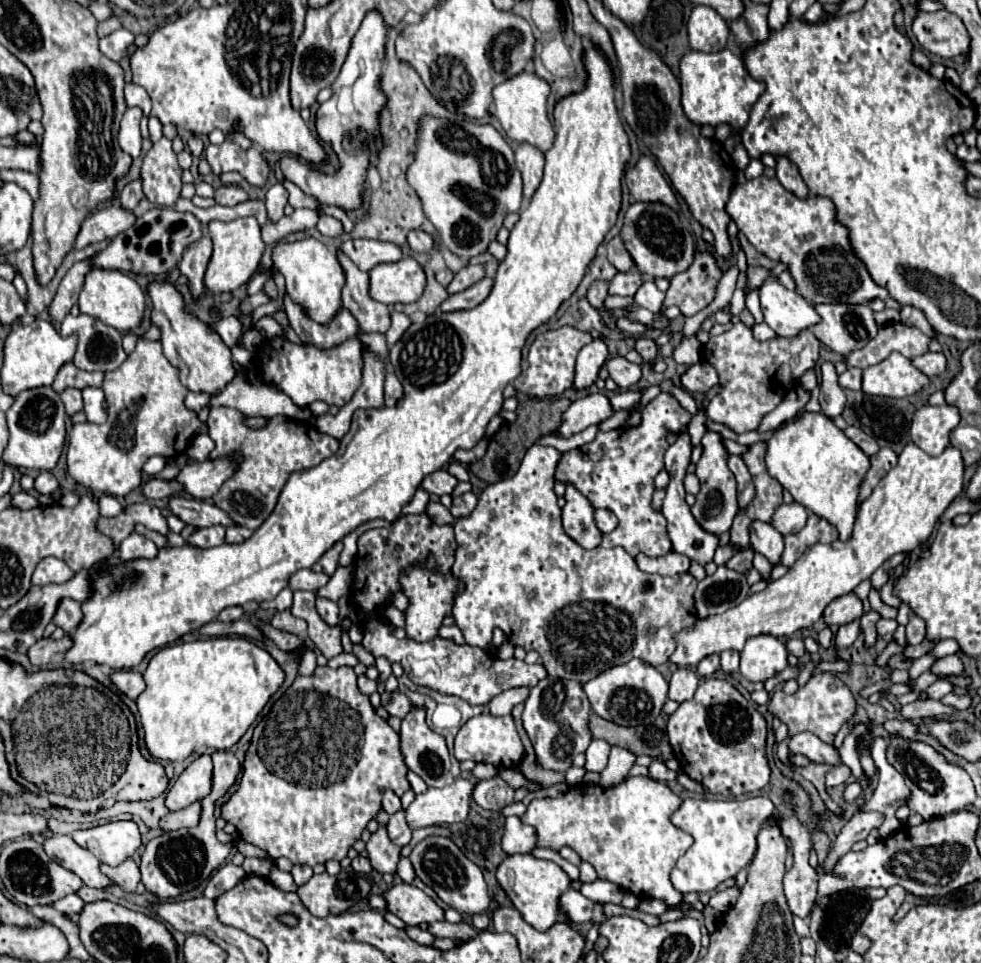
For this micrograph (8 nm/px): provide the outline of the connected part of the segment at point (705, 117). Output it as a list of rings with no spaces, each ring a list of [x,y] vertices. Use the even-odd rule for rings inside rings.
[[[729,49],[717,53],[701,53],[701,51],[687,51],[681,59],[681,105],[683,111],[691,121],[697,125],[713,125],[729,123],[735,131],[741,131],[747,121],[751,107],[763,93],[763,83],[755,81],[739,55]]]

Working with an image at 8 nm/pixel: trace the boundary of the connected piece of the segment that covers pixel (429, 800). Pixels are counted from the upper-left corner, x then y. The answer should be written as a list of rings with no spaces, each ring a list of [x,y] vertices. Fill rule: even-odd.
[[[459,777],[441,789],[429,789],[427,793],[417,795],[405,813],[409,827],[419,829],[429,825],[465,821],[473,789],[475,783],[471,779]]]

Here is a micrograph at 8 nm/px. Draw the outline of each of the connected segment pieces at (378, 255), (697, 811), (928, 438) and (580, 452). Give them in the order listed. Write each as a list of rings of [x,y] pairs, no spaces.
[[[347,239],[339,245],[339,251],[345,253],[361,271],[371,271],[379,263],[401,259],[401,249],[397,245],[373,239]]]
[[[749,797],[743,801],[685,799],[683,805],[673,813],[671,821],[681,831],[693,835],[695,843],[683,857],[679,857],[675,869],[671,871],[673,887],[679,893],[709,893],[719,883],[735,877],[751,863],[757,847],[757,833],[769,813],[773,813],[773,801],[767,797]]]
[[[923,405],[915,411],[911,423],[911,441],[925,453],[939,455],[949,445],[951,431],[959,425],[959,409],[951,405]]]
[[[661,391],[643,409],[643,419],[641,419],[639,427],[633,427],[633,429],[631,427],[621,427],[621,429],[613,429],[609,433],[599,431],[597,437],[589,445],[583,445],[579,449],[573,449],[573,451],[567,451],[567,453],[561,455],[555,479],[559,483],[573,485],[577,491],[581,491],[589,499],[589,503],[593,507],[605,507],[605,509],[613,511],[615,517],[619,519],[619,525],[609,535],[603,535],[601,545],[605,549],[621,545],[631,557],[637,557],[639,553],[645,553],[647,557],[661,557],[661,555],[669,555],[673,551],[671,539],[667,535],[667,519],[663,517],[663,513],[659,513],[659,511],[655,511],[651,507],[651,497],[653,497],[653,491],[655,491],[653,481],[655,481],[657,473],[665,467],[663,455],[665,455],[667,447],[669,447],[665,435],[667,435],[667,431],[673,431],[675,434],[685,431],[689,419],[691,419],[691,415],[677,403],[677,399],[671,393]]]

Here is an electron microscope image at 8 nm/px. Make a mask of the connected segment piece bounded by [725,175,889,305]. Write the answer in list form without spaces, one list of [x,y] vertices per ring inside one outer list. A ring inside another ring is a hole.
[[[761,175],[735,185],[725,209],[759,253],[787,265],[799,295],[811,305],[863,305],[873,299],[885,301],[889,297],[889,291],[871,279],[865,263],[855,255],[849,229],[837,221],[837,209],[831,199],[817,195],[799,199],[775,177]]]

